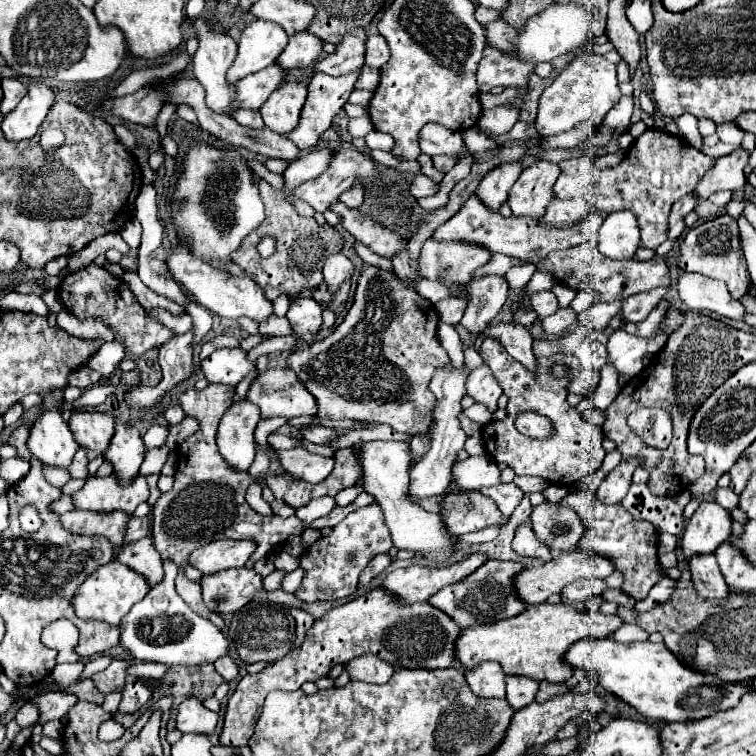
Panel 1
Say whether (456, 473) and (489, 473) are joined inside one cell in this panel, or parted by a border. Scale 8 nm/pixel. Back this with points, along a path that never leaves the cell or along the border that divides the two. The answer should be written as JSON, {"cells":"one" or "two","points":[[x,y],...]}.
{"cells":"one","points":[[473,473]]}

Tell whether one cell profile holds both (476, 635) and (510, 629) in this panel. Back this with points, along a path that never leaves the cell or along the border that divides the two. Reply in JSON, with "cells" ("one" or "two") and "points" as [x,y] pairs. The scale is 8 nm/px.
{"cells":"one","points":[[494,635]]}

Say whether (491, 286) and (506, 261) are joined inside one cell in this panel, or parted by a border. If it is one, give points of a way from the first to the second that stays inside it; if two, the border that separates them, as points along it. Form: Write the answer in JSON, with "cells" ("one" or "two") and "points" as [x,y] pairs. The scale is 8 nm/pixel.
{"cells":"two","points":[[473,277],[482,278],[487,277],[488,275],[497,275],[498,277],[505,277]]}

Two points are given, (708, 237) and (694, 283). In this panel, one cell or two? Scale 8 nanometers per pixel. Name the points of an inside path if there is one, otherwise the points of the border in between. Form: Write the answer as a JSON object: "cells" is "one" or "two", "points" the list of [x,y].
{"cells":"two","points":[[682,271],[690,273],[699,273],[709,278],[722,280],[728,286],[731,296],[734,299],[739,299]]}

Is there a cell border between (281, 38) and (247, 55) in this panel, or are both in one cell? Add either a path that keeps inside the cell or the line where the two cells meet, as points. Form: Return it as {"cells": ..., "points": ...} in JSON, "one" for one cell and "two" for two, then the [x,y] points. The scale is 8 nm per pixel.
{"cells":"one","points":[[264,46]]}

